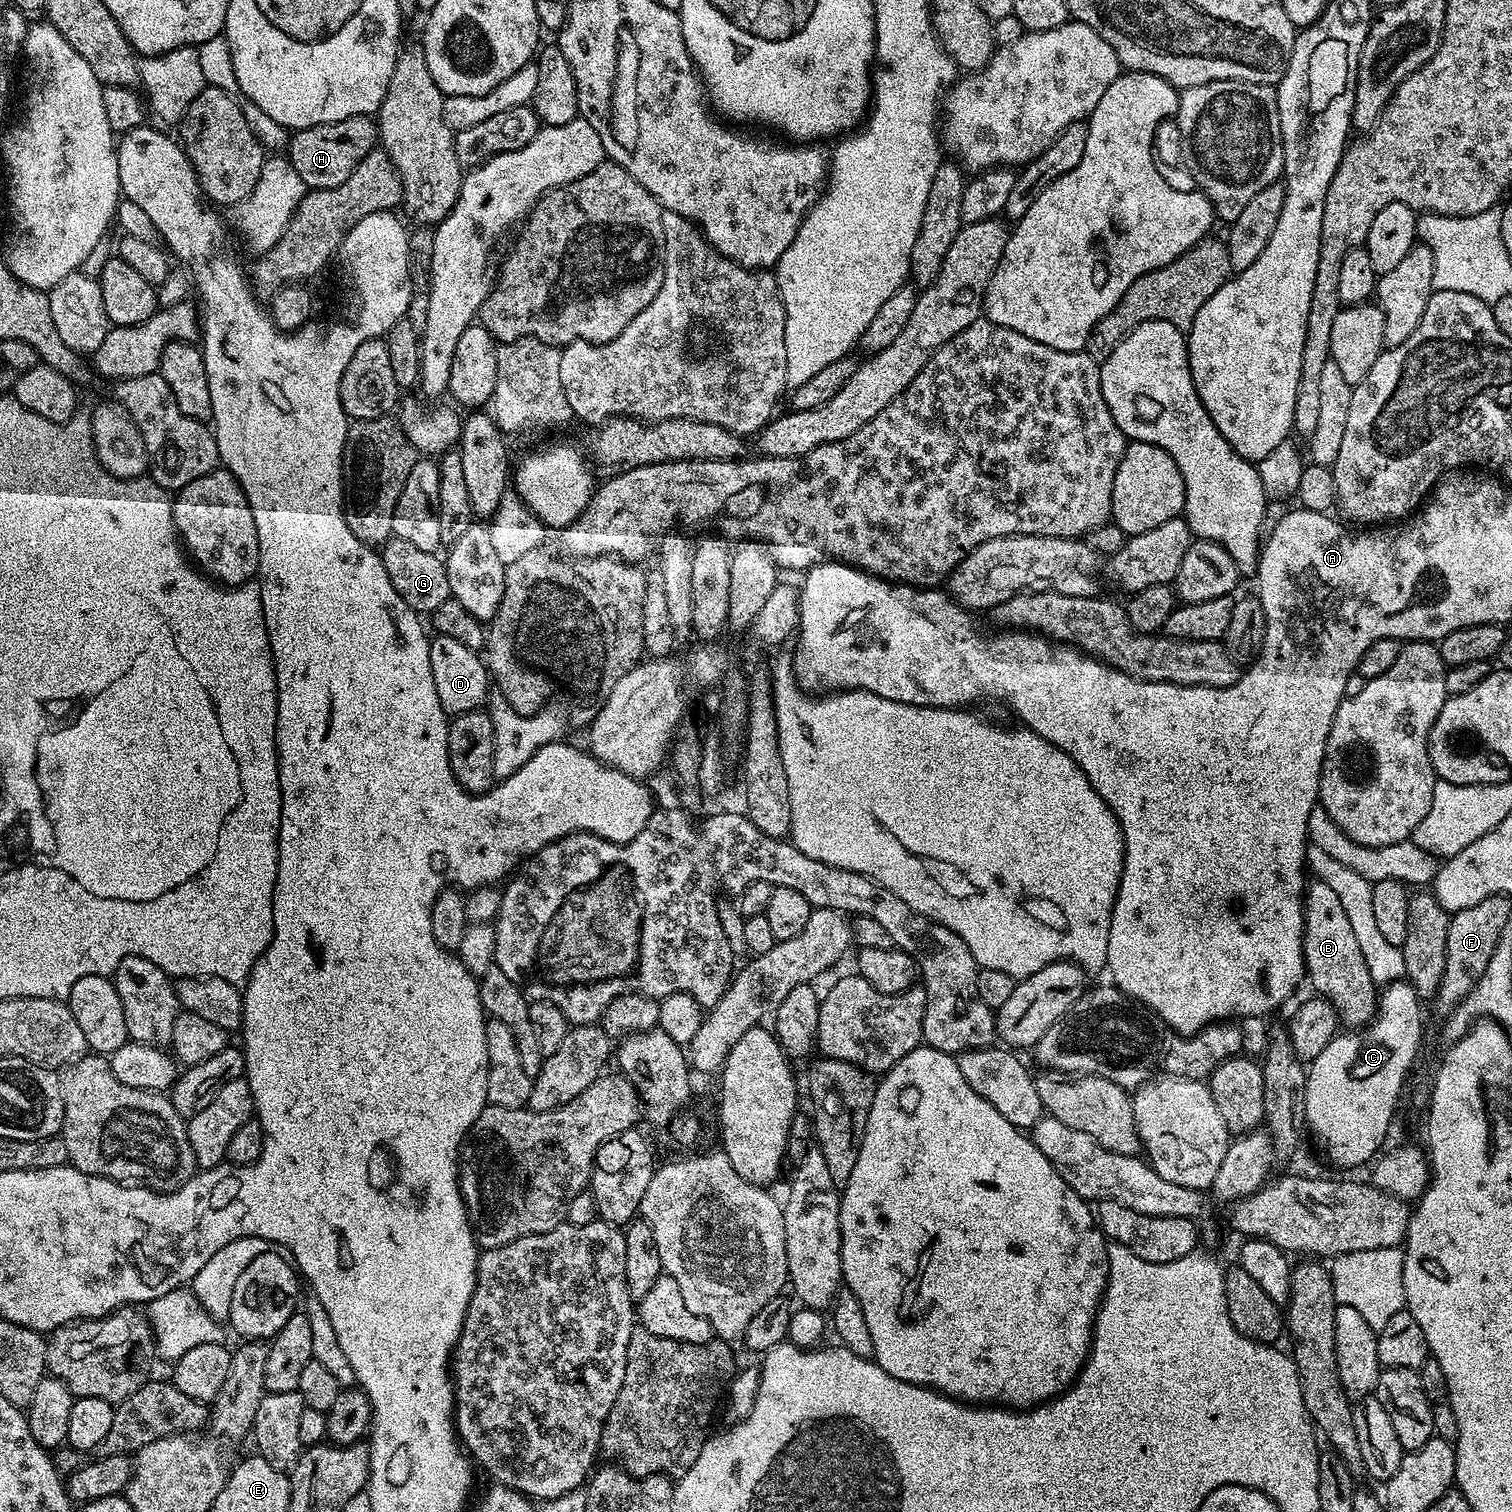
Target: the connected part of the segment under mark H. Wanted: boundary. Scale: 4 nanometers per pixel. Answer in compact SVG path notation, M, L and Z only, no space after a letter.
M355 116L342 118L342 122L330 122L302 128L291 133L286 147L288 161L298 170L298 178L302 178L305 189L333 188L342 186L350 174L366 158L366 154L374 151L378 144L378 129L372 116Z

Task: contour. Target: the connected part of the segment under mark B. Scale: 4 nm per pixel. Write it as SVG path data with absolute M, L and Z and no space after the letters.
M1313 879L1304 893L1304 970L1317 997L1331 1002L1345 1029L1359 1030L1376 1017L1378 986L1367 970L1353 927L1338 894L1324 881Z

